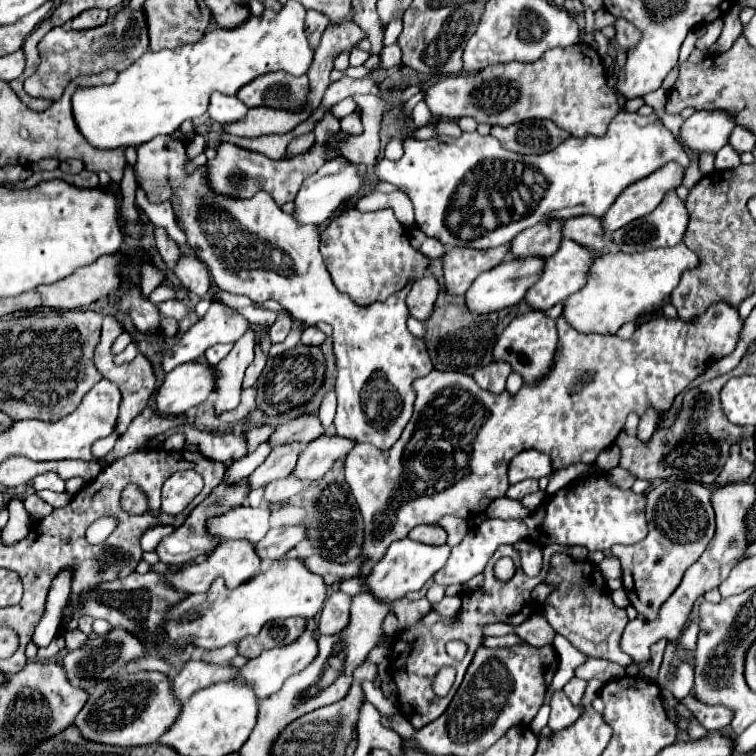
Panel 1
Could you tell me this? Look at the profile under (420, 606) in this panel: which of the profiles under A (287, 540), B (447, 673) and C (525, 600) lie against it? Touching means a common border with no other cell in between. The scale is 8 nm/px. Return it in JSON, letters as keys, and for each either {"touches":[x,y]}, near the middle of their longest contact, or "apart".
{"A":"apart","B":"apart","C":{"touches":[419,621]}}

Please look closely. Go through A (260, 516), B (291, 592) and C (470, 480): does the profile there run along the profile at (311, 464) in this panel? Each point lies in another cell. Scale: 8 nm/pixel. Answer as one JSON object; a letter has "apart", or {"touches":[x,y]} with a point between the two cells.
{"A":"apart","B":"apart","C":{"touches":[349,451]}}

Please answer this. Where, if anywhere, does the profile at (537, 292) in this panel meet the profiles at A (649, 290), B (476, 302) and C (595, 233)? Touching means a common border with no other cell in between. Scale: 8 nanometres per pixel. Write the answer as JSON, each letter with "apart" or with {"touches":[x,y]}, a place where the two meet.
{"A":{"touches":[585,279]},"B":{"touches":[537,279]},"C":{"touches":[581,245]}}

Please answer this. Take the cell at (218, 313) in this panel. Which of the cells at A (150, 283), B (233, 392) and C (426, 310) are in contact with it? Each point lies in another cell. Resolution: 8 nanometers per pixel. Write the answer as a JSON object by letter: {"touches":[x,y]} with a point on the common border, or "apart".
{"A":"apart","B":{"touches":[240,336]},"C":"apart"}

